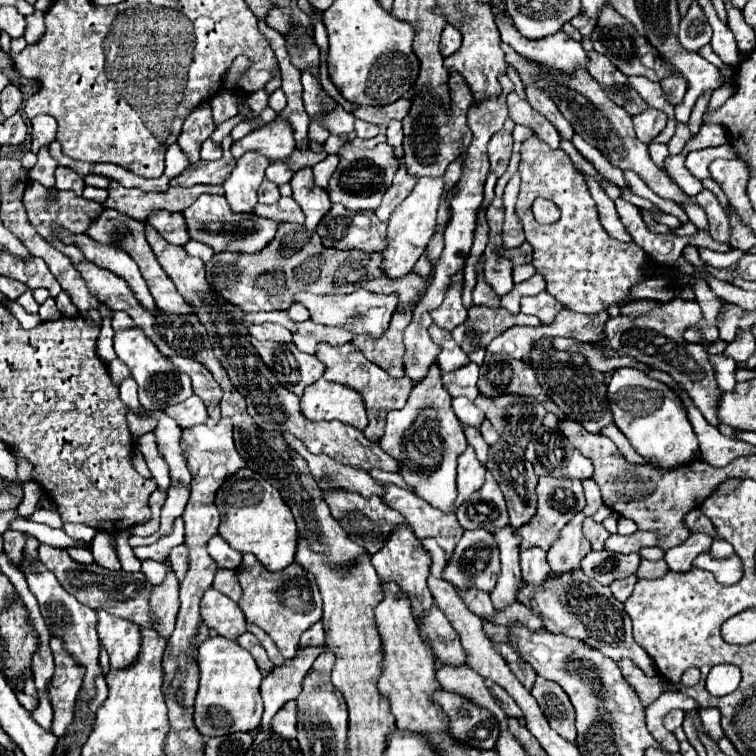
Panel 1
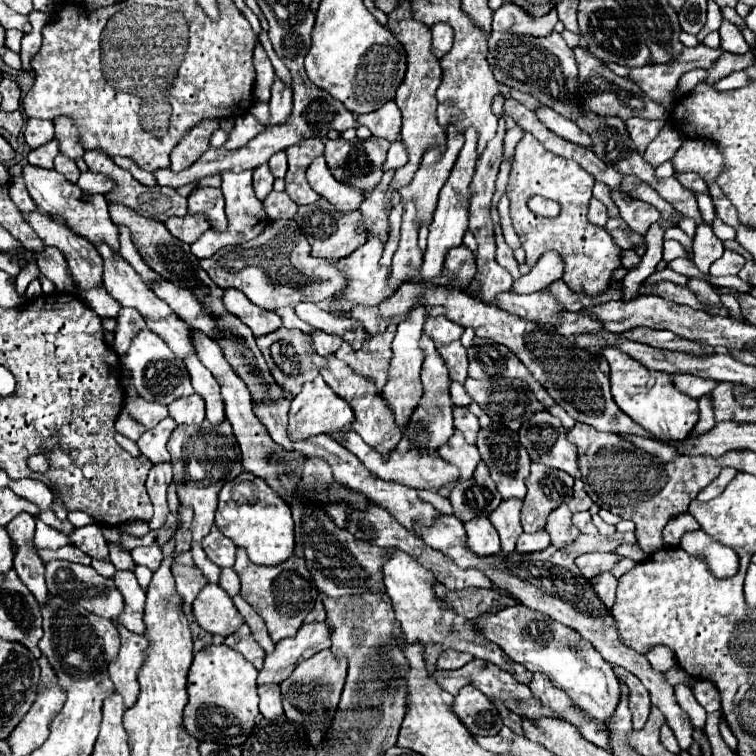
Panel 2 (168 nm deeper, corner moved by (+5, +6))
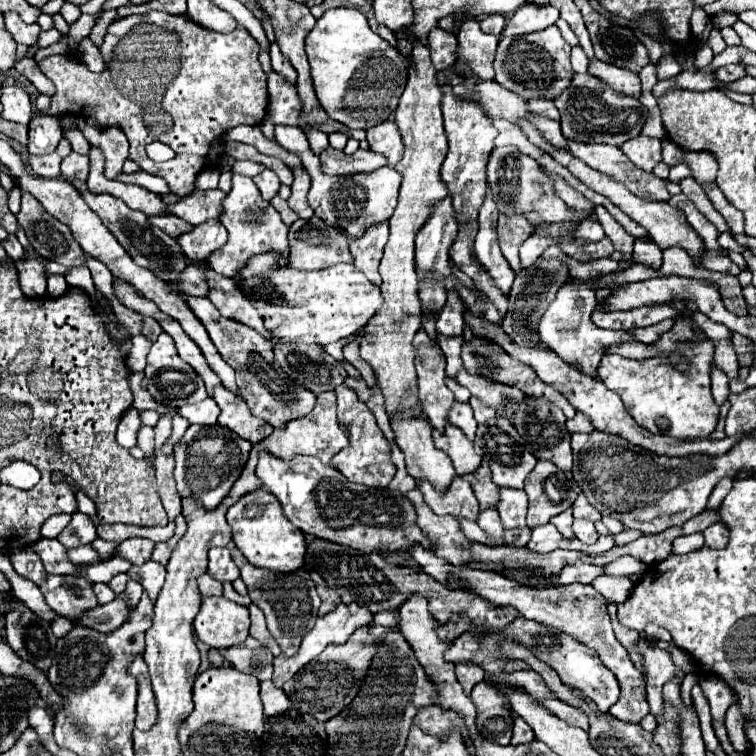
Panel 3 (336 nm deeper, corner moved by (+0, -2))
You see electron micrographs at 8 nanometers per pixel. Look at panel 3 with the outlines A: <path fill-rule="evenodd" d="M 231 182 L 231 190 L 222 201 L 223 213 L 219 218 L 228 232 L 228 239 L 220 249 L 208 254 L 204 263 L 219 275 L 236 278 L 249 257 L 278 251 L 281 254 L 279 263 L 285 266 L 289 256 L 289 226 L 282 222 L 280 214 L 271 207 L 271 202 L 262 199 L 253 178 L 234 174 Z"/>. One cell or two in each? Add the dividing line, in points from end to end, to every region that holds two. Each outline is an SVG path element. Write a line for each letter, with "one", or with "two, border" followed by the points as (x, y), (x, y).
A: one

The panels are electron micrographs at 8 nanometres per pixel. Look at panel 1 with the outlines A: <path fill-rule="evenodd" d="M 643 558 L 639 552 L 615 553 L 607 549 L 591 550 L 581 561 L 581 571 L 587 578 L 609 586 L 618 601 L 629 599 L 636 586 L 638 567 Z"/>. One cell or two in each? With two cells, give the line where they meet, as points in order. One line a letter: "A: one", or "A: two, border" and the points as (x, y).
A: two, border (636, 574), (614, 580), (608, 585)

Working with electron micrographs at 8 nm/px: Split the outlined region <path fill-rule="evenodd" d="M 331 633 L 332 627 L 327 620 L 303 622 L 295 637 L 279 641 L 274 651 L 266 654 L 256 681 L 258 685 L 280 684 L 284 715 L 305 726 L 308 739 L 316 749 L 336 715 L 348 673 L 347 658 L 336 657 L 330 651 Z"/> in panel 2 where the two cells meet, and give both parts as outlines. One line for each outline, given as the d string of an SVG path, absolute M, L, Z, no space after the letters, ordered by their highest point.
M303 622L295 637L275 644L274 651L266 654L263 667L258 670L258 685L284 682L299 663L331 648L332 627L329 622Z
M323 649L320 653L315 653L309 659L299 663L289 678L280 683L284 715L305 726L313 748L317 749L323 741L326 729L336 715L347 673L347 658L336 657L330 649Z

